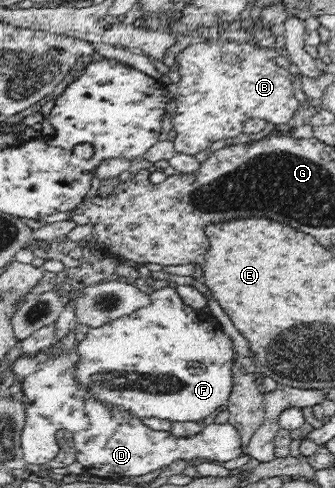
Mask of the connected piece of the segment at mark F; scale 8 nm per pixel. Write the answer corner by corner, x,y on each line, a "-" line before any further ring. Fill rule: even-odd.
166,287
159,288
149,294
150,304
144,308
139,308
128,314
128,316
121,316
116,320
110,321
100,328
90,328
85,334
85,338
79,342
76,353
78,353
78,362
76,362
76,370
74,370
77,384
86,390
91,396
98,398
101,402
108,402
114,404
127,412
130,412
136,418
160,418
160,420
170,420
174,422
197,422
202,421
217,408
222,405
227,405
229,397
233,388
233,374
232,368
234,366
237,354
234,352
234,344
230,336
226,335
218,326
202,320
200,316
196,318
196,309
182,301
182,297
178,295
175,288

